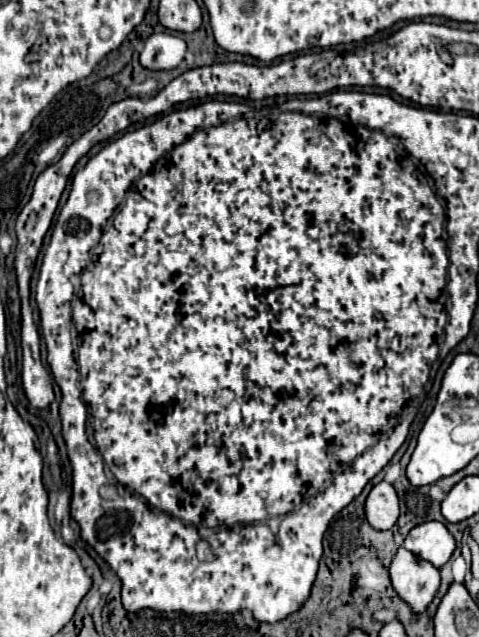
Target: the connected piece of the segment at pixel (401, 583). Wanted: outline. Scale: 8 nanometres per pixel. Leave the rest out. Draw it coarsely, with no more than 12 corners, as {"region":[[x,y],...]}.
{"region":[[400,547],[390,565],[396,593],[422,613],[440,571]]}

